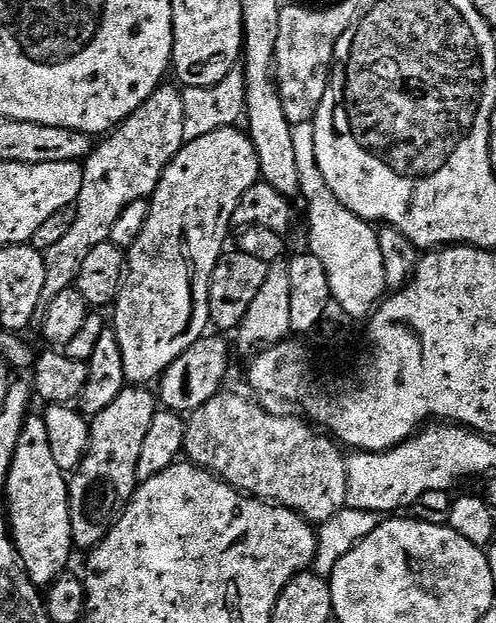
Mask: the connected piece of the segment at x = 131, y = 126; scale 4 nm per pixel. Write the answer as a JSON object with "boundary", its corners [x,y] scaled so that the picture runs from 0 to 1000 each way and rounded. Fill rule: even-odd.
{"boundary":[[[337,140],[317,143],[308,156],[294,159],[294,165],[286,165],[286,172],[278,172],[278,178],[264,181],[248,197],[236,201],[204,226],[210,228],[204,233],[200,228],[188,238],[185,247],[171,252],[165,260],[169,266],[165,307],[157,307],[149,360],[141,363],[139,374],[111,396],[87,401],[93,422],[93,461],[85,461],[83,491],[95,493],[109,486],[109,480],[117,480],[117,474],[125,474],[125,467],[151,459],[157,435],[165,435],[165,422],[171,419],[173,409],[181,409],[181,403],[190,403],[190,396],[198,396],[198,390],[220,385],[238,348],[254,337],[254,332],[260,332],[262,326],[270,326],[272,321],[304,318],[337,271],[337,265],[351,257],[373,231],[365,144],[361,141],[337,143]]]}

